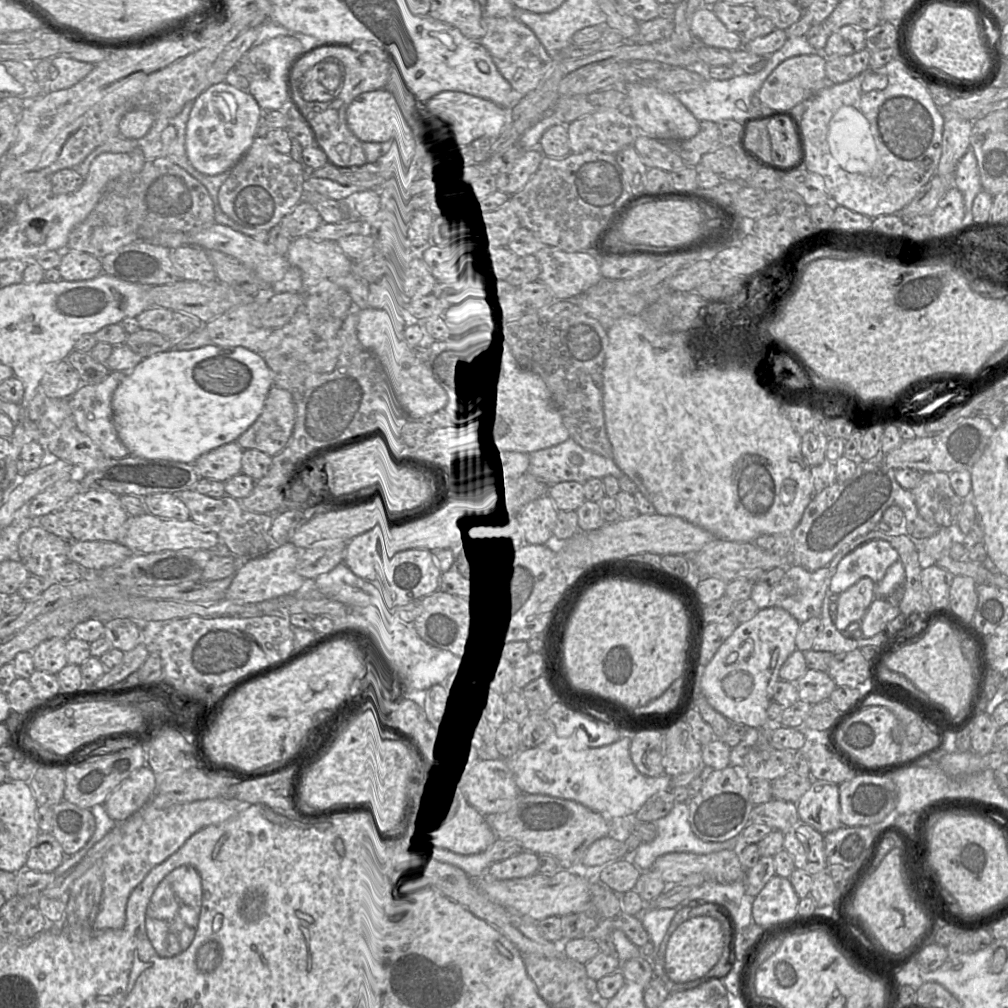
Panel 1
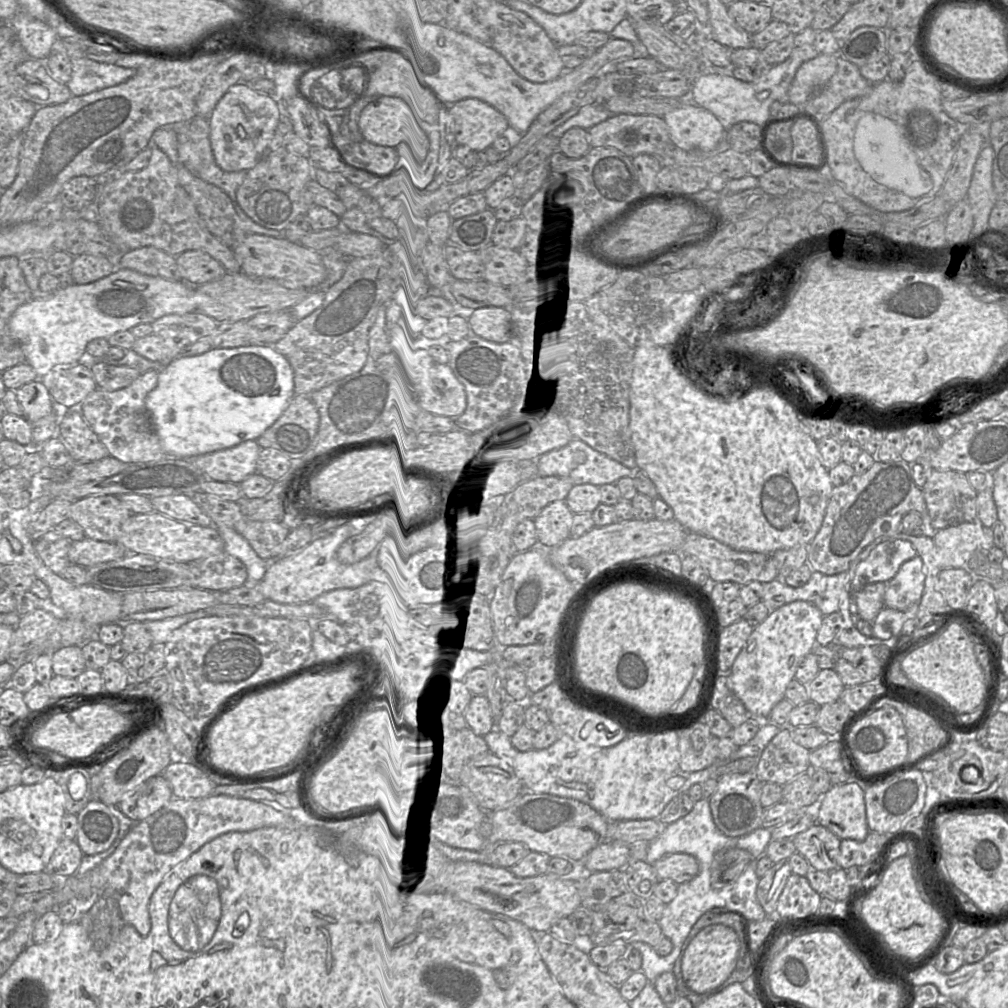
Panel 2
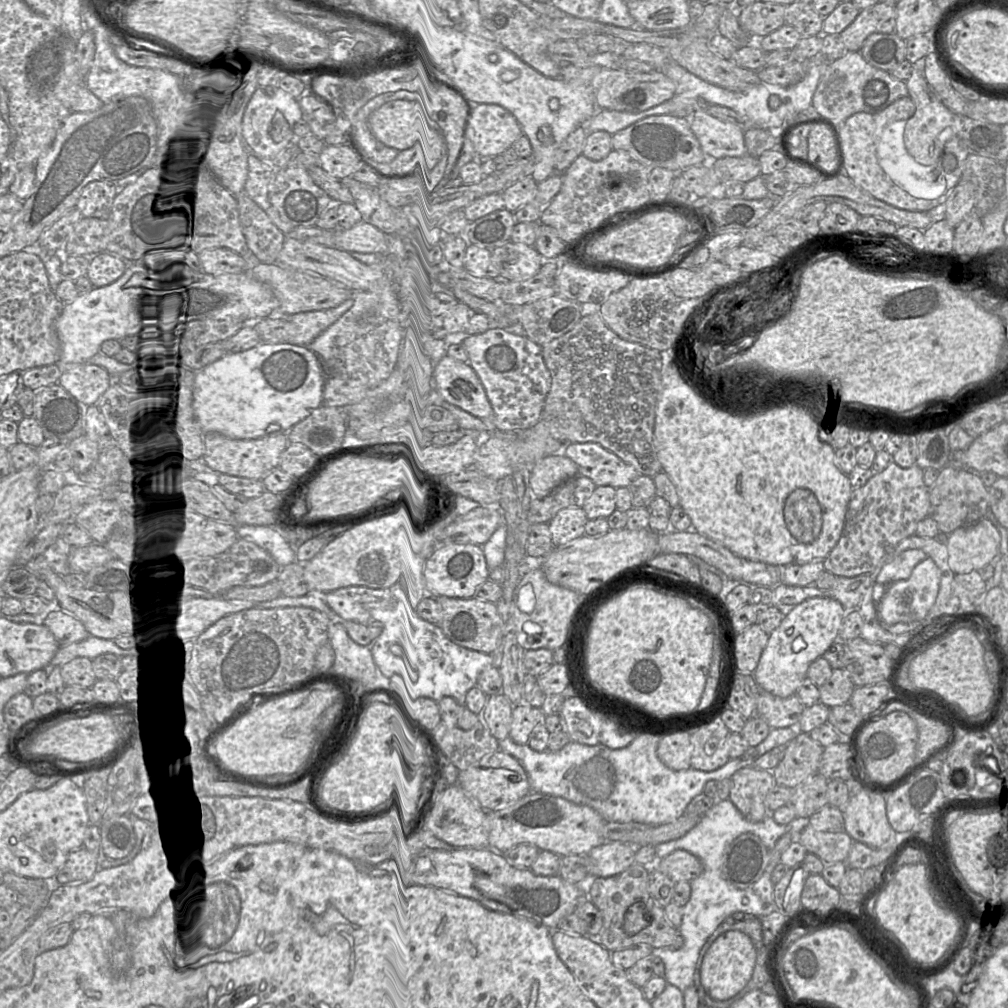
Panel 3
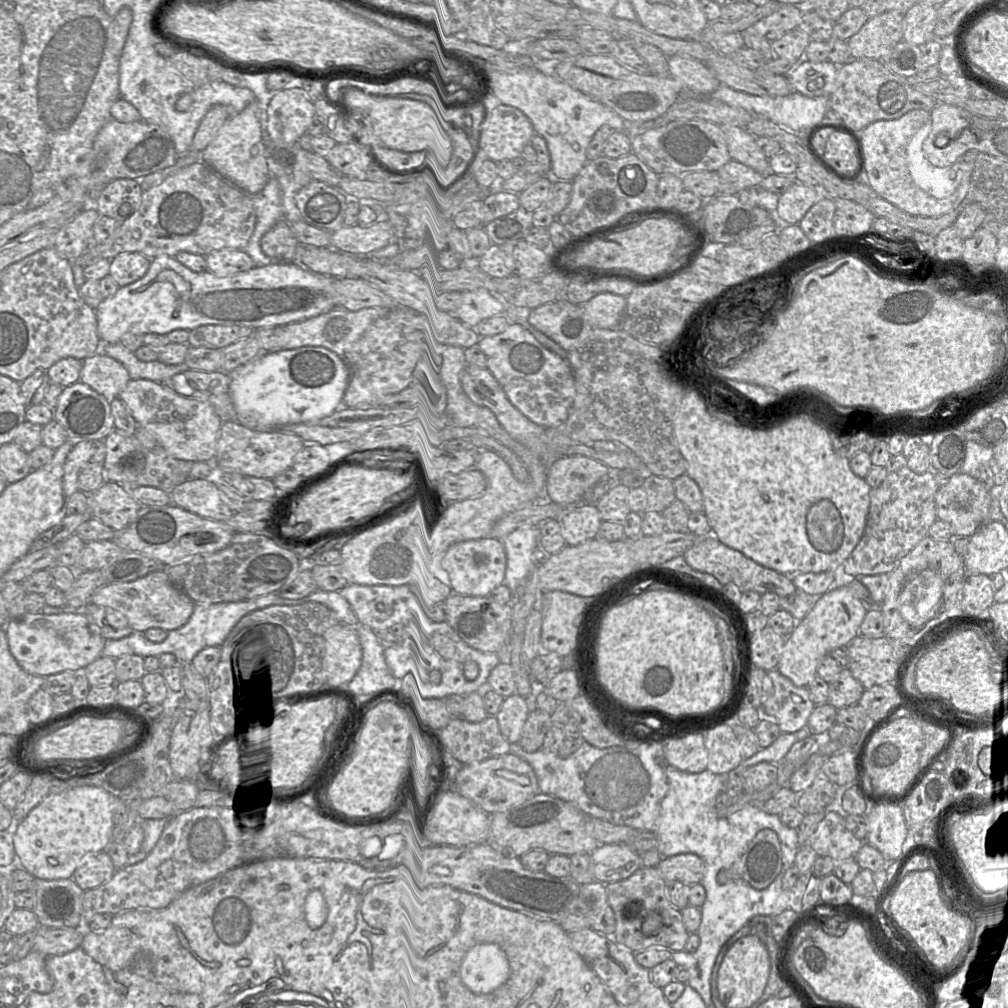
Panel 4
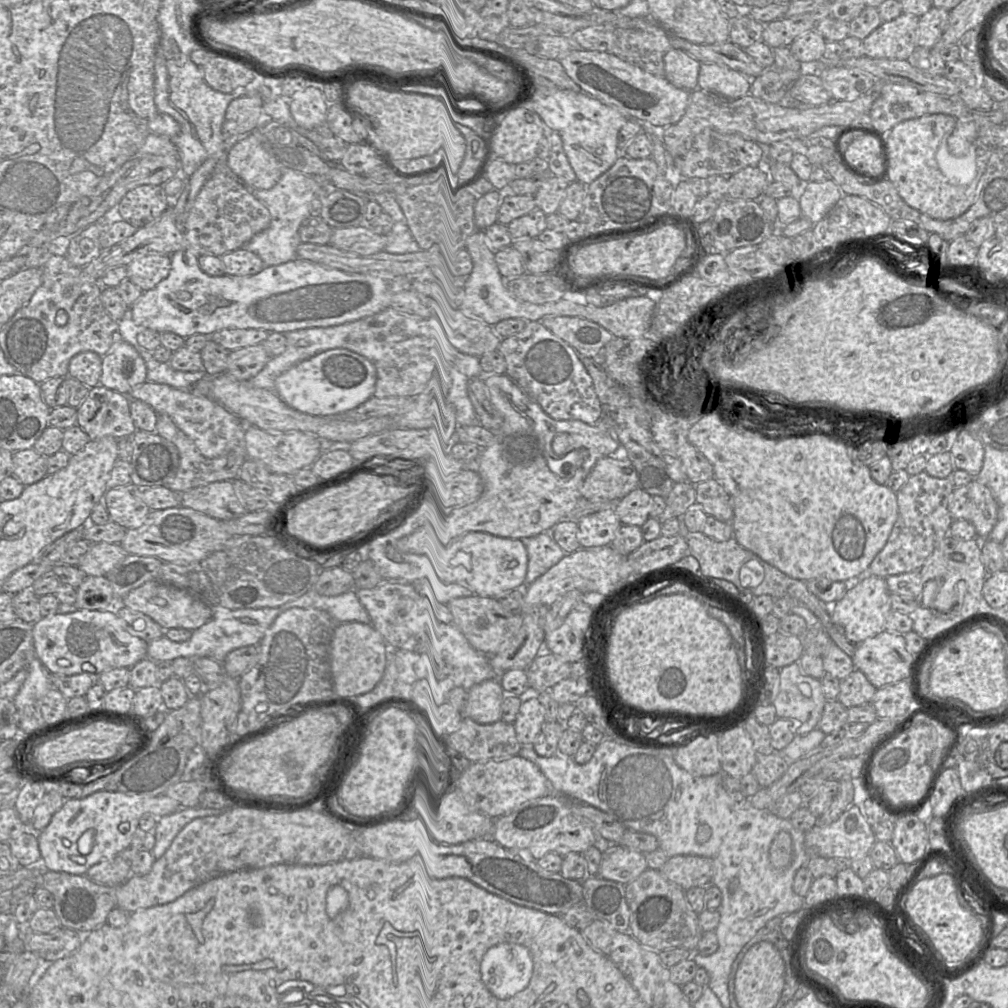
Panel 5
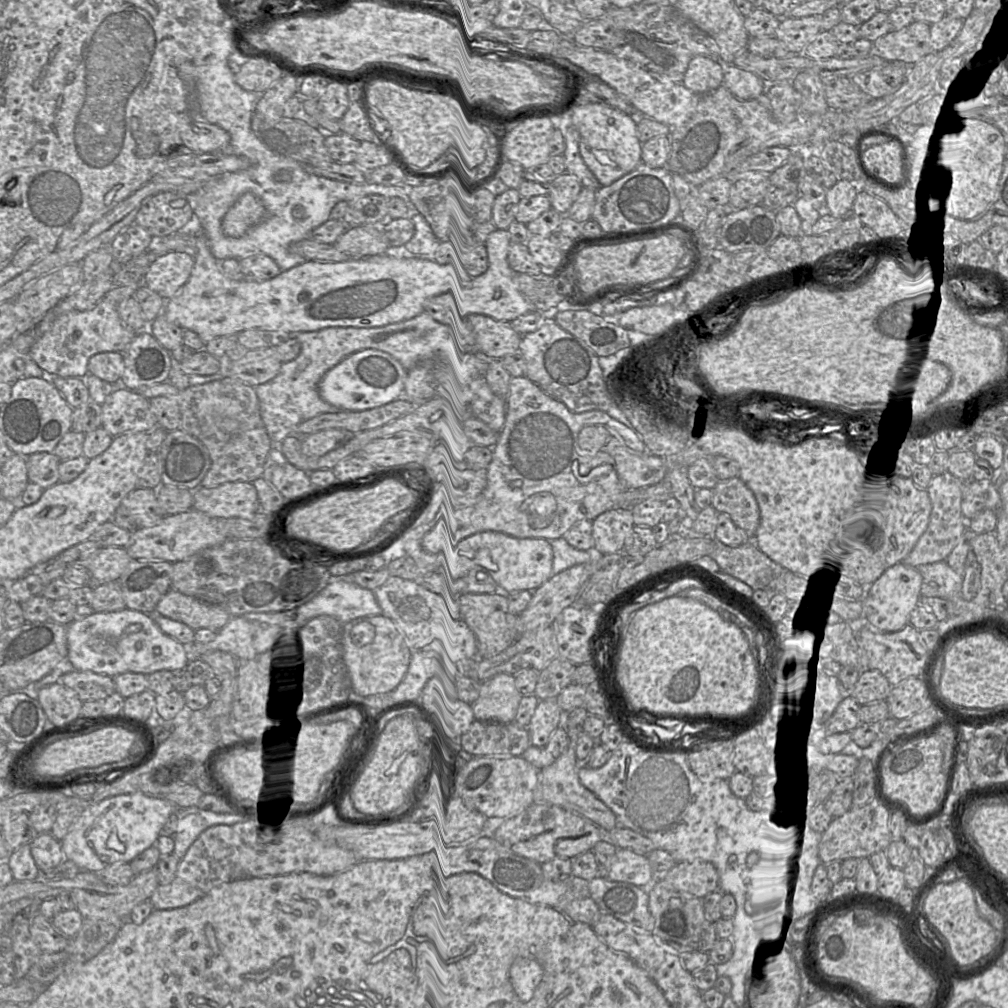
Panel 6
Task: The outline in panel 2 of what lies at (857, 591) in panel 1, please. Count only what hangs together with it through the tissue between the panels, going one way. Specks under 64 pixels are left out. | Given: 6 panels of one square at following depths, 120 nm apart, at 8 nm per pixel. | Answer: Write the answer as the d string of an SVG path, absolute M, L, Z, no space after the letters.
M877 582L864 586L852 594L851 613L855 619L874 620L884 606L885 583Z

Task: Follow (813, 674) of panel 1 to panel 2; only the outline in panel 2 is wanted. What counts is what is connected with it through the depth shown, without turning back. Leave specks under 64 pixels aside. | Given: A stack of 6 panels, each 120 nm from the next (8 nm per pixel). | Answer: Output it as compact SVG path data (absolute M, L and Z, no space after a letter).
M834 669L820 670L814 680L804 684L810 701L823 706L840 700L845 685Z

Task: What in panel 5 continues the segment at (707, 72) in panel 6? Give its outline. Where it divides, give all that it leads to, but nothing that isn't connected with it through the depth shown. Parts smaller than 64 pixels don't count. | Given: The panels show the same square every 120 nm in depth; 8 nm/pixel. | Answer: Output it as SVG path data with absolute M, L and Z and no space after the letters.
M671 48L664 56L664 77L677 88L693 91L698 87L700 66L688 53Z

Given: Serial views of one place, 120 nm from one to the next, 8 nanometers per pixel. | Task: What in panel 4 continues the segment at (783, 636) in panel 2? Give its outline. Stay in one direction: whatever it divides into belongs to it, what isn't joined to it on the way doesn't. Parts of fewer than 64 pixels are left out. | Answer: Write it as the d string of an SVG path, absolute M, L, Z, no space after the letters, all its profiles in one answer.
M839 586L818 596L809 613L786 637L777 670L796 686L806 687L817 675L820 660L833 649L849 643L859 635L860 625L869 606L849 586Z

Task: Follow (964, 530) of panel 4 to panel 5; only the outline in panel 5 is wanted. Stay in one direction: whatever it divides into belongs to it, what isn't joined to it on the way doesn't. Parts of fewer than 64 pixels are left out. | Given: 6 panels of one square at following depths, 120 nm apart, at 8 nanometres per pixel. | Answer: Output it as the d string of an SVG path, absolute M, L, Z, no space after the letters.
M977 479L953 490L948 511L953 520L970 522L979 539L987 539L998 519L998 504L994 496Z

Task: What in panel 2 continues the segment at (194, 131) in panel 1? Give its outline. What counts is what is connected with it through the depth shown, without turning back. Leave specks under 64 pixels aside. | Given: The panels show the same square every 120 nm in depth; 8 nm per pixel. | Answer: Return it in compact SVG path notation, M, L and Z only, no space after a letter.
M245 82L230 87L208 117L217 166L226 172L253 168L268 152L281 116L280 105L270 95L250 89Z

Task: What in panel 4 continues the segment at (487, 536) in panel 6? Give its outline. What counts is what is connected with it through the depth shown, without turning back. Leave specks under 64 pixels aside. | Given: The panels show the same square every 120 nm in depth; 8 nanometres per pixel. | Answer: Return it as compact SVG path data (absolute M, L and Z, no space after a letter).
M483 537L454 543L444 552L441 566L447 573L453 593L476 597L488 596L494 588L504 583L506 553L503 541L493 537Z

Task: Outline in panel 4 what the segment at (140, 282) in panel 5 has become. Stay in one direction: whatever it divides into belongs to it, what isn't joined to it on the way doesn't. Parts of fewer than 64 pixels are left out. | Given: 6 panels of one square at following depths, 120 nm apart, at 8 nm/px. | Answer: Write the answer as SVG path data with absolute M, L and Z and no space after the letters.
M121 253L110 261L109 276L120 287L132 284L146 275L150 262L150 258L139 253Z

